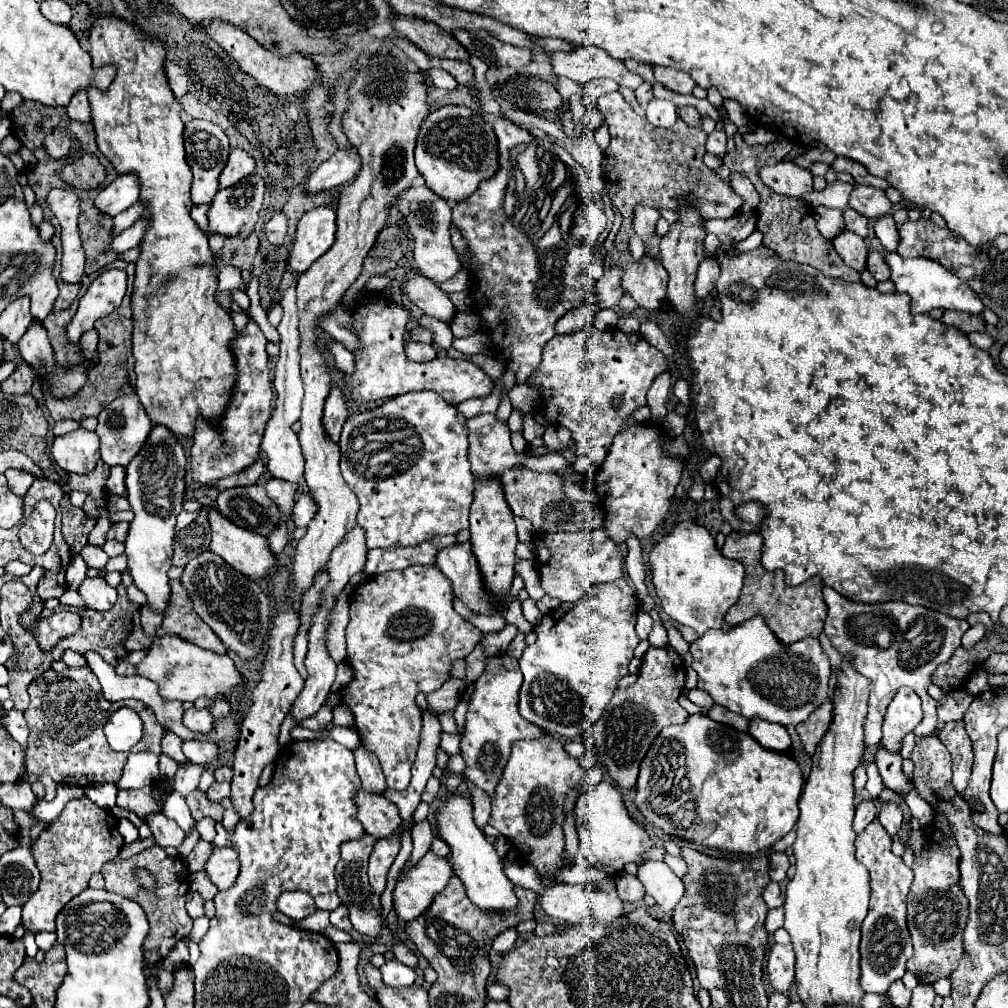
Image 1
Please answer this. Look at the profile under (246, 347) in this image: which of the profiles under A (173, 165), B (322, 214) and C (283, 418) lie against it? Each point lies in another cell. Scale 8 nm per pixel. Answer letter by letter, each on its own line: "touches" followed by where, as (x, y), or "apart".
A: touches (231, 395)
B: apart
C: touches (271, 413)

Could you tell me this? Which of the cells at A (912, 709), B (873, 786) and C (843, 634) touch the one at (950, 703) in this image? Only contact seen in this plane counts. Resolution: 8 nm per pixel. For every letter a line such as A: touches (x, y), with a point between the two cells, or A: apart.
A: apart
B: apart
C: touches (936, 711)

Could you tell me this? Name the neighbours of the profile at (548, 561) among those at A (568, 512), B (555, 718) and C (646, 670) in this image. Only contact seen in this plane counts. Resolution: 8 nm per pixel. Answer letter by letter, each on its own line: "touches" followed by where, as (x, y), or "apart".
A: touches (568, 531)
B: touches (591, 587)
C: apart

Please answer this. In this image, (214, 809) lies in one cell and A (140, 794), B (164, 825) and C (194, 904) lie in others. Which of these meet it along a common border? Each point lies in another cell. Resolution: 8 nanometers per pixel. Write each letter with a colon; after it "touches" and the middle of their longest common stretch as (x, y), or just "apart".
A: apart
B: apart
C: apart

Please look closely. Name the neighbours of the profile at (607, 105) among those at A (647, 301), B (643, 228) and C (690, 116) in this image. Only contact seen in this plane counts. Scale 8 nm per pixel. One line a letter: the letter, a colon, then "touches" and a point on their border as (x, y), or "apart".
A: touches (623, 275)
B: touches (634, 212)
C: touches (687, 123)

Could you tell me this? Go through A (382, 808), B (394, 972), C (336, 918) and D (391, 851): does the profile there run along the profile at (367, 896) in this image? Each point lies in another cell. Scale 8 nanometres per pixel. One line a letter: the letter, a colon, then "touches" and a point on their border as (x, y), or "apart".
A: touches (371, 835)
B: apart
C: touches (348, 914)
D: touches (367, 873)

